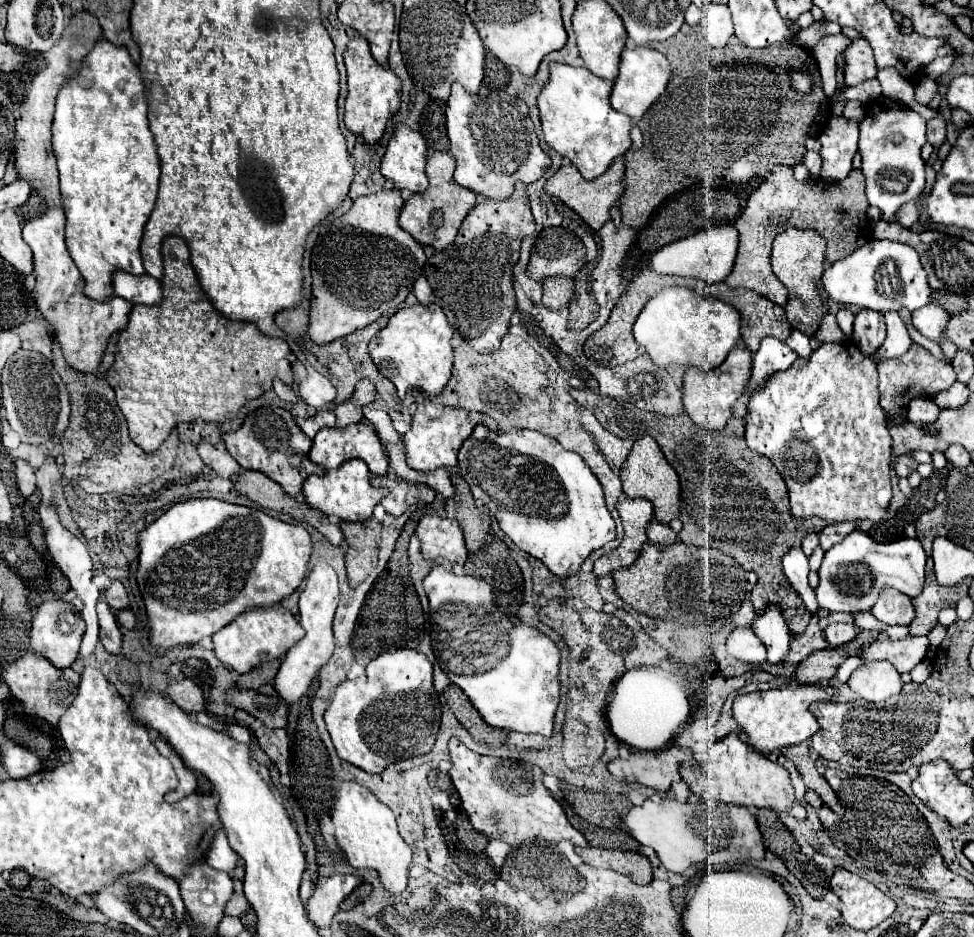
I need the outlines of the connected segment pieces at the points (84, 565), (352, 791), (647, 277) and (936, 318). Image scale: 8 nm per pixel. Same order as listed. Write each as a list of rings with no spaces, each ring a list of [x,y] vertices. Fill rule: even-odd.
[[[41,502],[39,512],[41,512],[41,524],[49,526],[49,530],[51,530],[51,544],[63,544],[63,574],[69,578],[71,590],[75,590],[77,596],[83,600],[81,616],[87,622],[87,630],[85,630],[85,636],[83,636],[83,642],[81,642],[81,656],[89,656],[93,652],[95,644],[99,642],[99,624],[97,624],[97,614],[95,614],[95,606],[99,602],[99,590],[91,582],[91,568],[93,568],[93,564],[91,564],[91,558],[89,558],[87,546],[61,524],[61,520],[59,520],[59,516],[57,516],[53,506]]]
[[[339,782],[331,820],[335,826],[337,844],[353,868],[377,870],[381,884],[385,884],[385,890],[391,894],[401,894],[407,888],[411,848],[399,836],[395,816],[383,802],[379,802],[365,786],[357,782]]]
[[[643,270],[635,276],[631,282],[629,290],[621,296],[621,300],[615,304],[611,310],[611,316],[607,324],[625,324],[625,318],[637,318],[639,312],[643,310],[645,302],[657,294],[665,286],[685,286],[685,288],[695,288],[695,280],[691,278],[677,278],[677,276],[661,276],[655,274],[653,270]]]
[[[925,304],[923,308],[915,310],[913,312],[913,326],[923,334],[927,336],[929,340],[933,340],[935,344],[939,344],[939,348],[943,350],[943,354],[953,360],[955,356],[955,344],[949,342],[949,338],[945,336],[945,330],[947,330],[947,322],[949,322],[949,314],[941,308],[941,306],[935,306],[935,304]]]

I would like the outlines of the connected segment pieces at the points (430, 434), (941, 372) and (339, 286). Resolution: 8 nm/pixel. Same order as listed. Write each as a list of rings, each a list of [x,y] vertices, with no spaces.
[[[423,392],[415,394],[415,404],[417,404],[417,410],[413,414],[411,430],[403,436],[403,442],[407,448],[407,464],[413,470],[431,472],[437,468],[455,468],[457,452],[459,452],[461,444],[471,436],[471,432],[477,424],[483,424],[493,432],[497,430],[497,422],[493,418],[489,418],[481,412],[471,412],[471,410],[463,410],[463,408],[449,408],[449,406],[437,404]]]
[[[913,342],[911,348],[893,360],[883,360],[877,364],[879,370],[879,392],[881,392],[881,408],[885,414],[893,414],[891,426],[899,426],[907,420],[907,404],[917,396],[935,396],[941,390],[947,390],[957,378],[955,370],[949,362],[935,358],[927,348]]]
[[[379,190],[377,194],[357,198],[349,212],[335,218],[327,228],[321,226],[319,238],[311,250],[311,308],[307,332],[315,344],[327,344],[365,328],[387,310],[399,308],[411,292],[413,282],[421,276],[425,254],[423,246],[397,224],[401,208],[403,198],[399,190]]]

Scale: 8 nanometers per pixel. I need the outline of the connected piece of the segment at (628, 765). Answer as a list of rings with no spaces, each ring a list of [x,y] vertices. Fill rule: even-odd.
[[[671,746],[659,752],[633,752],[627,760],[615,758],[609,762],[609,772],[625,782],[637,782],[665,794],[673,782],[681,780],[681,764],[691,762],[689,748]]]

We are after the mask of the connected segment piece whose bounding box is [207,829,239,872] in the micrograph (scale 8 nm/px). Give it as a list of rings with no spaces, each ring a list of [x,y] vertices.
[[[221,829],[221,832],[215,836],[213,844],[211,844],[211,850],[207,854],[207,864],[211,864],[213,868],[217,870],[225,870],[225,872],[231,872],[235,866],[237,866],[237,852],[231,850],[229,842],[227,842],[227,836]]]

